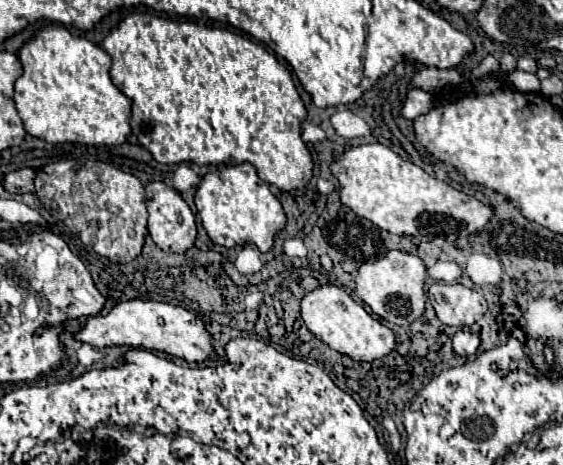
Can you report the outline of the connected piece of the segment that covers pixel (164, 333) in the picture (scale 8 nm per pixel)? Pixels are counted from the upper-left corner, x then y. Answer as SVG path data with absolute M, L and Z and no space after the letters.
M153 300L119 302L111 308L109 314L97 314L97 316L87 318L83 328L75 332L73 338L79 342L97 346L97 348L131 346L131 348L167 352L187 362L203 362L207 358L215 358L215 352L211 348L211 338L201 318L197 318L193 312L181 306L173 306L167 302L153 302Z

